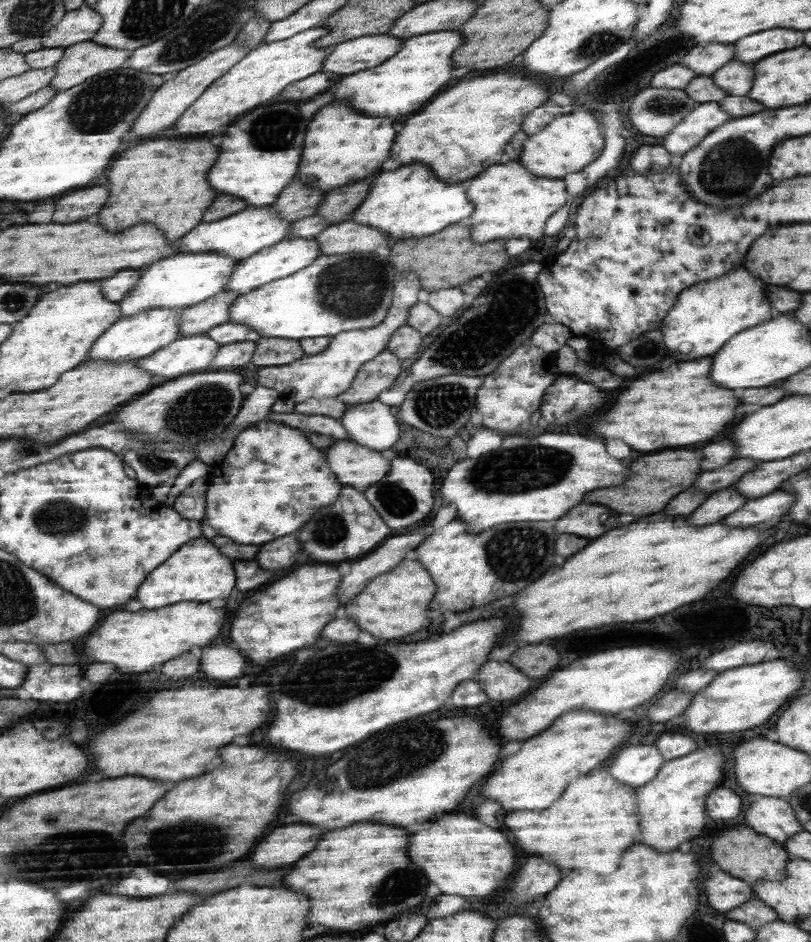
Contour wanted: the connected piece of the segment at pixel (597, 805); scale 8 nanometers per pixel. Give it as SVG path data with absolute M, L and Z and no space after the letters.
M604 768L576 778L554 808L542 812L510 812L504 824L518 850L540 856L546 862L550 860L558 868L588 868L598 874L614 872L620 864L620 854L634 844L640 834L634 788L618 784Z

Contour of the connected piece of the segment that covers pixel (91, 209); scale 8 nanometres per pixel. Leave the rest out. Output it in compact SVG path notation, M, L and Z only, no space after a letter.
M104 186L70 192L54 204L56 208L52 214L52 222L72 224L72 222L86 220L92 214L98 214L98 210L104 206L106 198L108 198L108 190Z

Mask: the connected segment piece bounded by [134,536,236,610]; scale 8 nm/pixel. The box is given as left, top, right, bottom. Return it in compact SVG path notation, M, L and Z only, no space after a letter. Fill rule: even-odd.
M194 538L189 543L178 548L177 552L170 556L162 564L162 568L152 571L146 580L146 584L141 584L142 590L138 589L138 594L134 599L142 604L146 610L156 610L156 608L169 607L170 604L178 602L208 602L214 598L228 598L230 592L234 590L234 570L232 570L232 560L222 556L216 548L213 540L204 538Z

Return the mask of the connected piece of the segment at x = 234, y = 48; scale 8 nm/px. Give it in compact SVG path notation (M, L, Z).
M231 43L228 47L220 48L200 62L179 71L175 78L168 80L161 87L158 87L158 90L154 91L154 96L146 105L145 110L138 115L138 118L134 119L134 127L130 127L130 136L142 136L142 138L162 136L162 130L173 128L178 119L185 114L186 109L192 103L197 102L202 93L208 90L210 84L221 79L226 72L229 72L236 63L248 54L248 51L250 50Z

